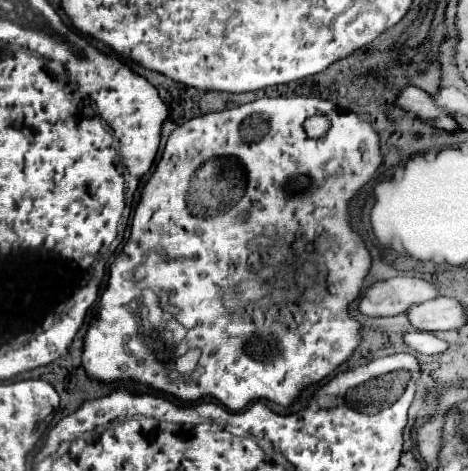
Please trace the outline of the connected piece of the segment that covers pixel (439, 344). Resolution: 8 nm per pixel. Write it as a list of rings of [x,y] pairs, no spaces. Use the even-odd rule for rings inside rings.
[[[410,331],[404,335],[404,343],[424,355],[436,355],[448,349],[446,341],[438,339],[434,333],[428,333],[428,331]]]

